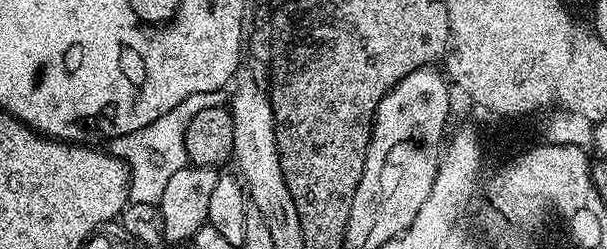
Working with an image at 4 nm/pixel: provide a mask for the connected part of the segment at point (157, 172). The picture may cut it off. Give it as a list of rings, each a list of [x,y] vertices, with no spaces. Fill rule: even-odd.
[[[222,91],[186,96],[181,102],[177,102],[177,106],[173,106],[173,110],[169,110],[169,114],[161,114],[161,118],[149,122],[149,126],[133,134],[114,137],[110,141],[111,155],[120,156],[131,169],[131,181],[127,191],[127,199],[130,203],[145,202],[154,205],[160,203],[165,191],[165,182],[169,182],[169,178],[173,178],[177,170],[188,167],[185,154],[185,126],[193,122],[193,114],[197,114],[197,110],[220,107],[224,100]]]

